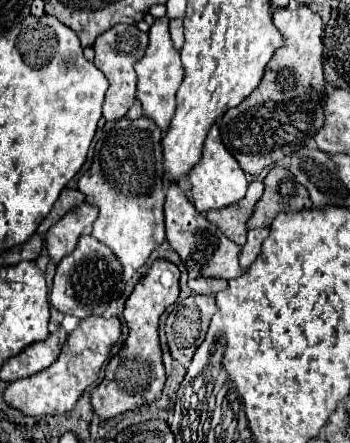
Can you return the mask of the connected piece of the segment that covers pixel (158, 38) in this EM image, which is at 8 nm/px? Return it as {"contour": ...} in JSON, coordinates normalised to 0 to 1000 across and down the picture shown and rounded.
{"contour":[[[454,41],[431,68],[426,68],[426,104],[414,113],[414,126],[403,140],[391,140],[391,226],[409,239],[409,257],[449,280],[460,298],[477,298],[489,266],[500,257],[500,208],[523,181],[523,149],[511,135],[511,117],[494,108],[494,95],[483,86],[483,45]]]}

